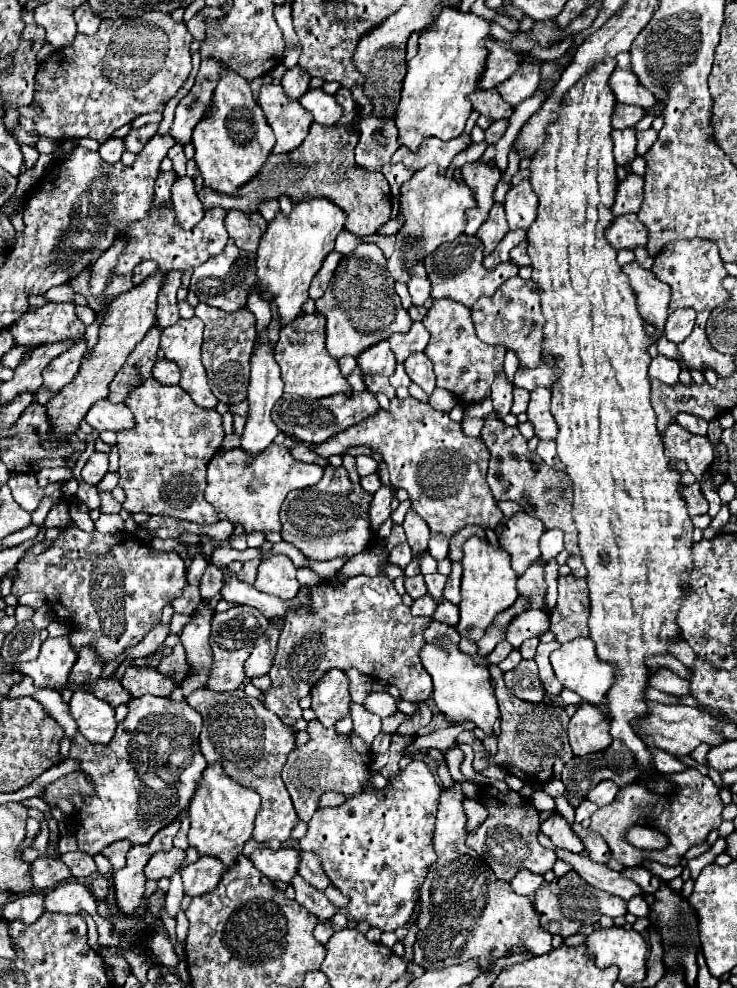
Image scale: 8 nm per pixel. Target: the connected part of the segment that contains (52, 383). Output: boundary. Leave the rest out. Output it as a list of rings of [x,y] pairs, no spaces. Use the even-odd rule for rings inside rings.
[[[86,337],[80,339],[78,343],[74,343],[74,347],[70,347],[62,355],[58,355],[54,361],[50,361],[46,365],[46,369],[42,371],[42,379],[44,379],[42,387],[56,393],[66,383],[70,383],[74,379],[78,367],[80,367],[84,351],[86,351]]]

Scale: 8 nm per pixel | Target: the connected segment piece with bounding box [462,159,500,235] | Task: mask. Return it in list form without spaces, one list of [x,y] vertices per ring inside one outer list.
[[[474,161],[474,163],[466,163],[462,167],[462,177],[464,183],[472,189],[472,193],[476,195],[476,207],[472,207],[470,211],[466,211],[466,235],[474,235],[478,231],[478,227],[486,221],[488,211],[494,205],[494,189],[500,181],[500,169],[492,163],[486,161]]]

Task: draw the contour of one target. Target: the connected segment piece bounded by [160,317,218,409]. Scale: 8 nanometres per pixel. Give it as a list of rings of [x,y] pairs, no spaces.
[[[192,317],[192,319],[180,319],[178,323],[166,327],[162,331],[162,343],[160,343],[160,349],[164,351],[166,359],[172,359],[180,365],[180,371],[182,371],[182,377],[180,377],[180,387],[190,393],[192,401],[200,407],[206,407],[206,409],[212,409],[216,407],[218,399],[212,395],[210,391],[210,385],[208,385],[208,379],[206,379],[206,369],[200,361],[200,345],[202,345],[202,329],[204,329],[204,323],[198,319],[198,317]]]

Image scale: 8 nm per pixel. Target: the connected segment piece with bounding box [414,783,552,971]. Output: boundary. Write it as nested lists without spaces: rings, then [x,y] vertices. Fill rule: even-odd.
[[[458,783],[452,789],[442,789],[438,817],[436,817],[436,831],[432,839],[432,847],[438,859],[428,867],[428,875],[420,887],[414,963],[418,963],[424,969],[442,969],[476,957],[480,959],[484,971],[490,971],[494,959],[508,955],[512,945],[526,945],[528,951],[534,955],[548,953],[552,949],[552,935],[548,931],[542,931],[532,899],[518,895],[508,881],[496,879],[494,871],[476,855],[476,851],[470,851],[466,847],[466,813],[462,809],[462,799],[464,795]]]

